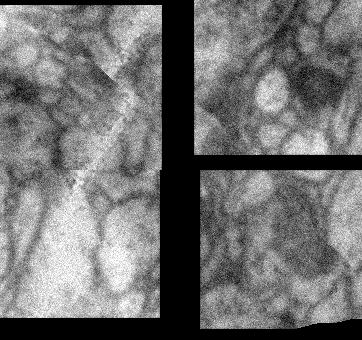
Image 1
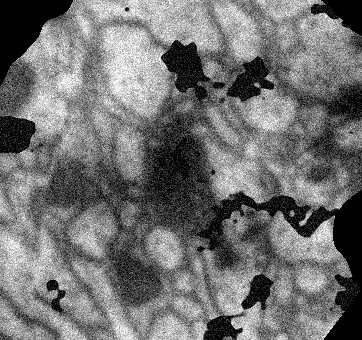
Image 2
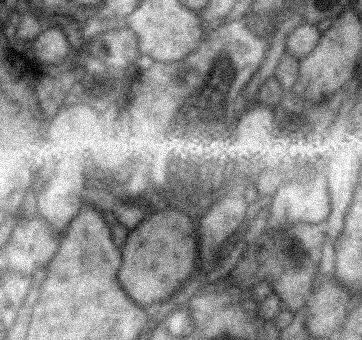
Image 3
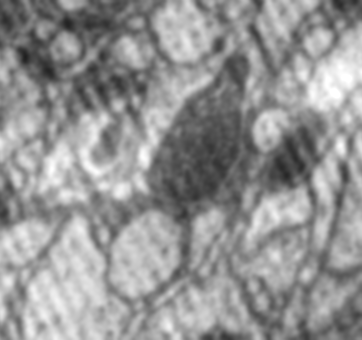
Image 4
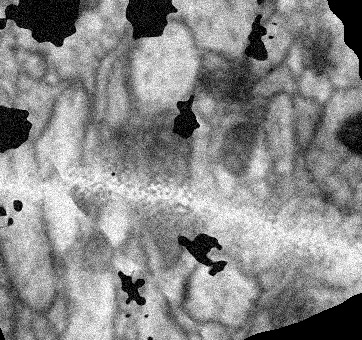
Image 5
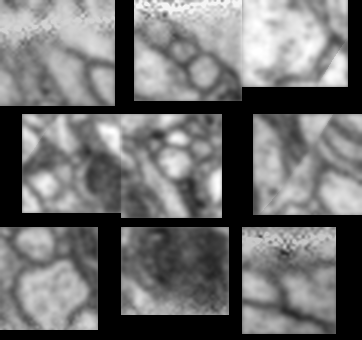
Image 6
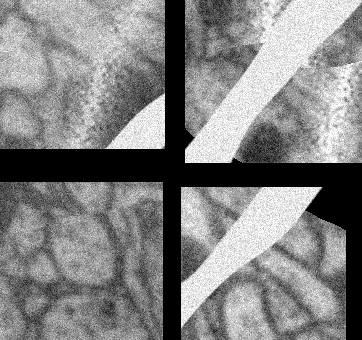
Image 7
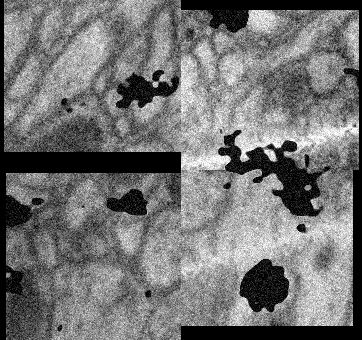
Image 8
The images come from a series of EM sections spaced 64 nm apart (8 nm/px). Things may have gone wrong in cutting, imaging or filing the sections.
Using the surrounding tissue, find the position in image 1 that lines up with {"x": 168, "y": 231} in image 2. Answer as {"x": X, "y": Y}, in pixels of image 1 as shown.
{"x": 257, "y": 98}

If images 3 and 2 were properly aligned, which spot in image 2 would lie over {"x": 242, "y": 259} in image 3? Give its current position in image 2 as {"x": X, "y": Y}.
{"x": 83, "y": 139}

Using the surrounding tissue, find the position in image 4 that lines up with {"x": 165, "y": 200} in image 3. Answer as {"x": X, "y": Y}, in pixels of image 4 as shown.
{"x": 151, "y": 200}

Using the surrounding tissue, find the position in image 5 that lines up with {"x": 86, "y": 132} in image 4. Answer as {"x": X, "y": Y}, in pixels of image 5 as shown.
{"x": 264, "y": 156}

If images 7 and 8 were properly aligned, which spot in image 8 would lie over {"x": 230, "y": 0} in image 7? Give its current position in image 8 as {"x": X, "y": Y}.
{"x": 295, "y": 98}

